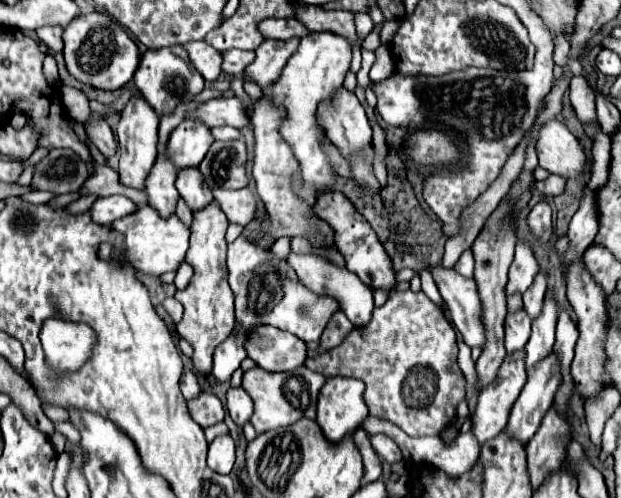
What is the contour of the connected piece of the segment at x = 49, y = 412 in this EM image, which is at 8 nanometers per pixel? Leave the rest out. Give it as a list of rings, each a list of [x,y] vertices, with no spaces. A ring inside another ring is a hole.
[[[42,403],[42,409],[44,409],[44,415],[52,421],[66,421],[66,413],[60,407],[50,405],[50,403]]]

